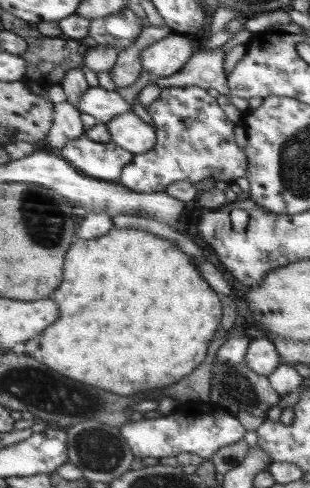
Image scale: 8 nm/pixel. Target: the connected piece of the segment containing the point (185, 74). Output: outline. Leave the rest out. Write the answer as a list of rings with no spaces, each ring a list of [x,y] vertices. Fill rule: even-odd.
[[[221,47],[209,51],[199,49],[179,72],[169,77],[156,77],[155,82],[159,88],[194,85],[225,95],[230,100],[232,95],[229,93],[227,74],[223,66],[225,55]]]

